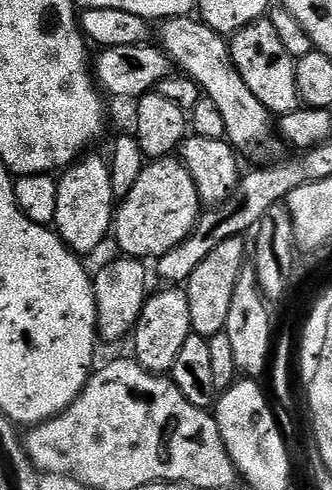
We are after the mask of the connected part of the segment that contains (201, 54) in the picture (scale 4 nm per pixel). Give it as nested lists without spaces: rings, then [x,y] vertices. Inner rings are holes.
[[[198,17],[168,18],[159,30],[158,45],[166,52],[176,67],[184,75],[192,78],[206,98],[217,104],[225,119],[226,139],[244,159],[252,158],[255,164],[271,164],[285,150],[284,143],[277,137],[277,126],[270,110],[249,92],[241,72],[231,63],[231,47],[224,35],[209,28]],[[279,154],[279,155],[278,155]],[[247,157],[247,158],[246,158]]]

